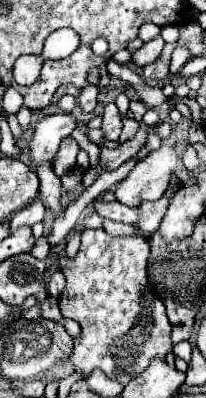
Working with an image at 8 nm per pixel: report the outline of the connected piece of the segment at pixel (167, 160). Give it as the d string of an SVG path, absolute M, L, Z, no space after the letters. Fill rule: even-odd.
M163 144L159 150L139 160L129 172L129 178L117 184L115 198L125 206L139 206L145 200L161 198L179 164L179 146Z

